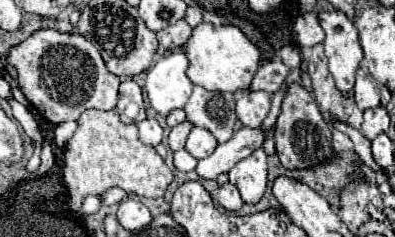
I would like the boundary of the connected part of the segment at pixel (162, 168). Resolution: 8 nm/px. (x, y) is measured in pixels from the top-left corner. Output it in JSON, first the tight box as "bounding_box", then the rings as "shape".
{"bounding_box":[64,109,174,211],"shape":[[[88,109],[78,119],[78,129],[64,149],[64,185],[68,189],[70,211],[80,211],[86,195],[102,195],[110,187],[122,187],[138,197],[162,197],[174,175],[154,147],[138,139],[134,123],[124,125],[116,109]]]}

